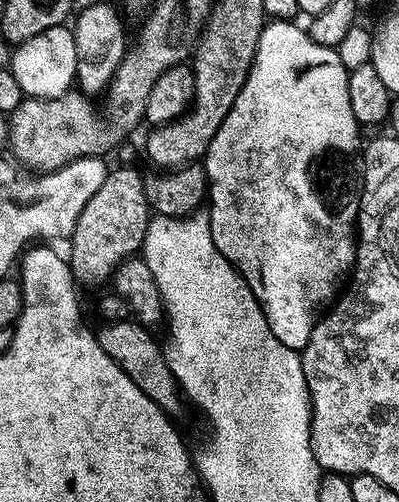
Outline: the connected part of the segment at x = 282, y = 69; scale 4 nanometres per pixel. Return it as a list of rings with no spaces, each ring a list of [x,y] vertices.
[[[271,21],[264,26],[255,60],[247,75],[241,93],[237,93],[237,101],[233,101],[233,109],[229,109],[229,117],[221,121],[221,129],[217,129],[217,137],[209,145],[205,156],[207,186],[209,188],[209,214],[211,217],[211,236],[213,245],[217,245],[231,266],[238,271],[241,278],[249,285],[255,294],[269,329],[273,329],[273,337],[281,341],[289,349],[302,352],[304,345],[313,333],[319,306],[330,304],[340,294],[345,280],[350,276],[355,266],[355,248],[357,246],[357,220],[359,218],[359,192],[361,190],[361,175],[357,170],[357,160],[361,155],[359,131],[361,125],[353,117],[353,109],[349,105],[349,70],[341,63],[336,48],[317,45],[306,30],[298,27],[295,21]]]

